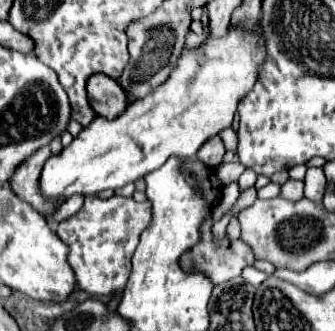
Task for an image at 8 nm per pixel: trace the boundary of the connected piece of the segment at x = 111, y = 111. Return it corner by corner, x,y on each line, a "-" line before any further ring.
92,74
92,78
88,78
88,100
98,116
110,120
120,116
128,106
124,88
118,84
118,80
108,78
106,74

